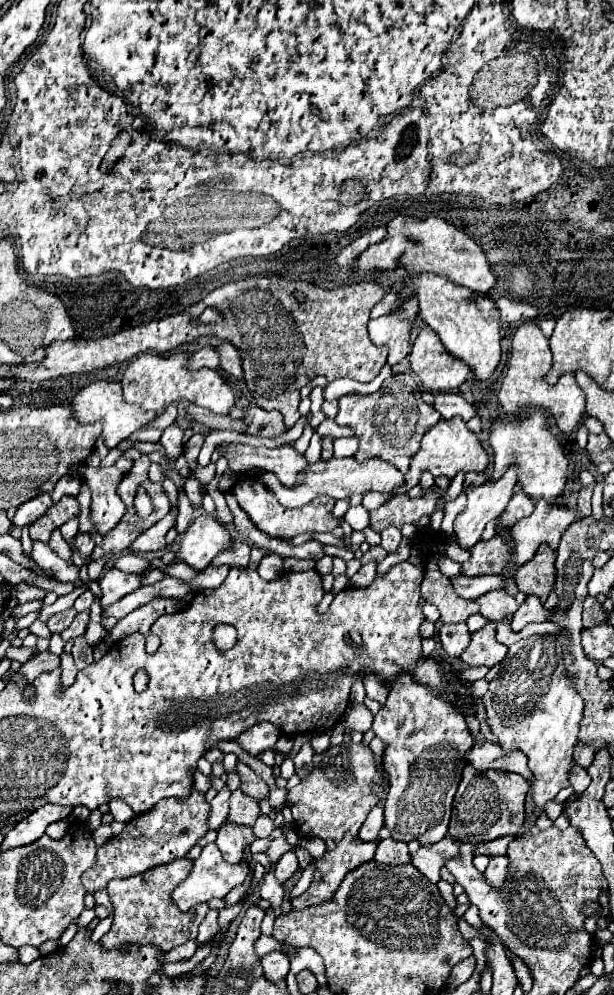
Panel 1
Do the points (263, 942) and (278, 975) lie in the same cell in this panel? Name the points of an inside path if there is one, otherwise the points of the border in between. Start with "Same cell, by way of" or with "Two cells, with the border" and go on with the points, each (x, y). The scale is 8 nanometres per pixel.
Two cells, with the border (262, 958), (265, 955), (272, 953), (273, 951), (282, 951), (283, 953), (288, 954)

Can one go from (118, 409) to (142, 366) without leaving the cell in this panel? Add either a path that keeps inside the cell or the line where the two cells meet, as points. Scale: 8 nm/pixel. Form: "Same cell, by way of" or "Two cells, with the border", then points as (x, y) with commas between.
Two cells, with the border (121, 383), (123, 397), (125, 398), (125, 401), (128, 404), (139, 405), (139, 407), (142, 407), (145, 411), (148, 412), (156, 412)

